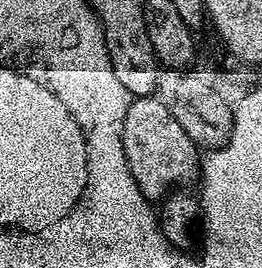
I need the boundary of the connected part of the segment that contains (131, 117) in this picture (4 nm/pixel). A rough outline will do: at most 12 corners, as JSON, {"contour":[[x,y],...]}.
{"contour":[[155,96],[132,98],[126,164],[150,200],[197,177],[194,140]]}

